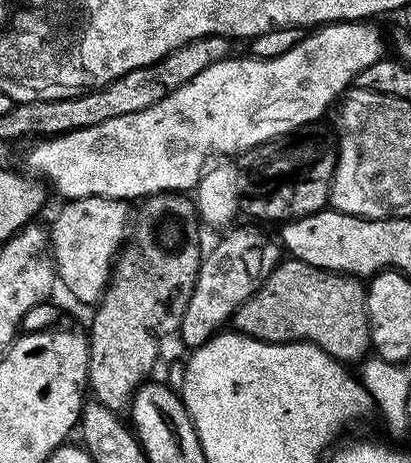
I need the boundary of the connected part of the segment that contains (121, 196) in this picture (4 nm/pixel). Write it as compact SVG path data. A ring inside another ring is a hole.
M359 20L321 25L312 33L313 37L305 36L293 49L278 55L278 59L229 56L226 61L206 67L206 71L194 75L190 83L178 87L178 91L166 99L146 107L146 111L118 115L114 119L106 119L106 123L62 133L59 137L49 137L33 144L36 146L28 153L28 165L33 170L29 170L51 188L53 185L64 199L113 197L115 201L132 203L137 199L154 197L157 193L195 190L209 164L208 157L215 153L245 153L256 145L265 145L268 141L303 130L328 108L329 112L341 94L355 82L356 76L366 71L370 63L385 56L384 41L372 25L375 24Z

